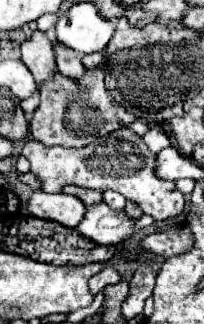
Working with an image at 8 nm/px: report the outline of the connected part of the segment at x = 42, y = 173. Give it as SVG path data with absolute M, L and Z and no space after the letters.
M123 127L111 131L111 135L95 139L81 149L67 147L45 147L39 141L27 141L21 155L31 163L31 173L39 179L45 193L59 193L67 185L79 185L97 191L117 191L127 201L133 201L141 207L145 215L151 215L155 221L175 219L185 205L183 193L175 189L173 181L161 181L153 175L155 155L149 155L147 145L131 129Z

